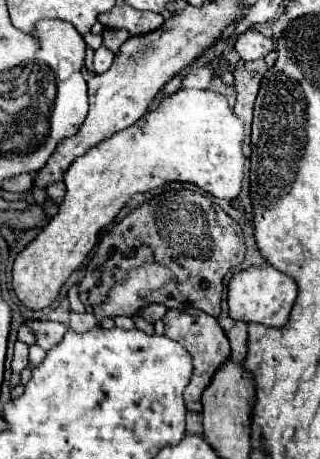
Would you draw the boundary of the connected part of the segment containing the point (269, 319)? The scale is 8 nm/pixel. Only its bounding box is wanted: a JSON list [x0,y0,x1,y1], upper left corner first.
[227,264,297,328]

